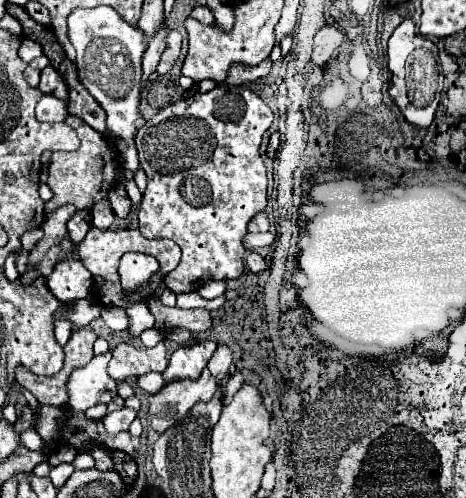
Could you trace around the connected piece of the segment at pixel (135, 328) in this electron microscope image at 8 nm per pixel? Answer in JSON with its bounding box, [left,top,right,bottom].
[127,300,155,336]

